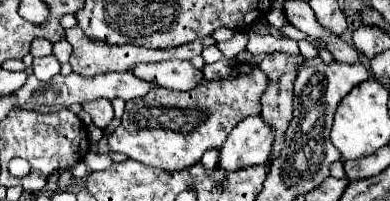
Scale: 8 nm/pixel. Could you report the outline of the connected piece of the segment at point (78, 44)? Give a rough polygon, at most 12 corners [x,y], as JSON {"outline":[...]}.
{"outline":[[65,30],[71,66],[81,76],[123,72],[139,62],[191,60],[213,38],[169,50],[89,40]]}

